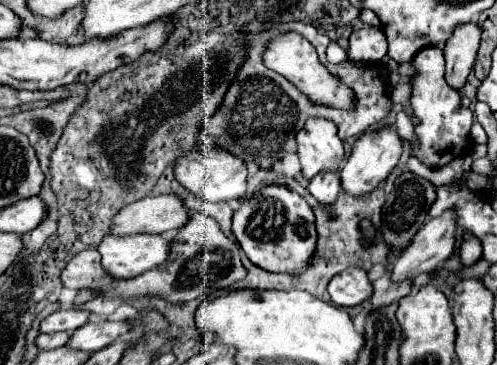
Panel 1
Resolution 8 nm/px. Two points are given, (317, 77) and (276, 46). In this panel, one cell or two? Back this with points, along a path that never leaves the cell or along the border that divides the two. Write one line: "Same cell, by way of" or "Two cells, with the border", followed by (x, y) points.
Same cell, by way of (302, 72)

